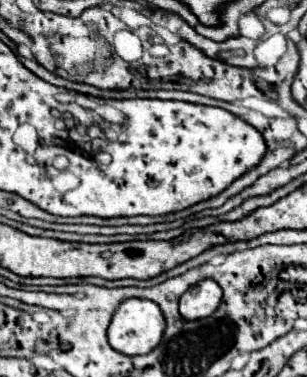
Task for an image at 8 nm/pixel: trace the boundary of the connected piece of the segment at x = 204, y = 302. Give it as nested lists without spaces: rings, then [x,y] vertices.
[[[204,279],[190,287],[182,297],[180,297],[180,315],[186,321],[196,321],[210,317],[222,299],[222,289],[216,281]]]

